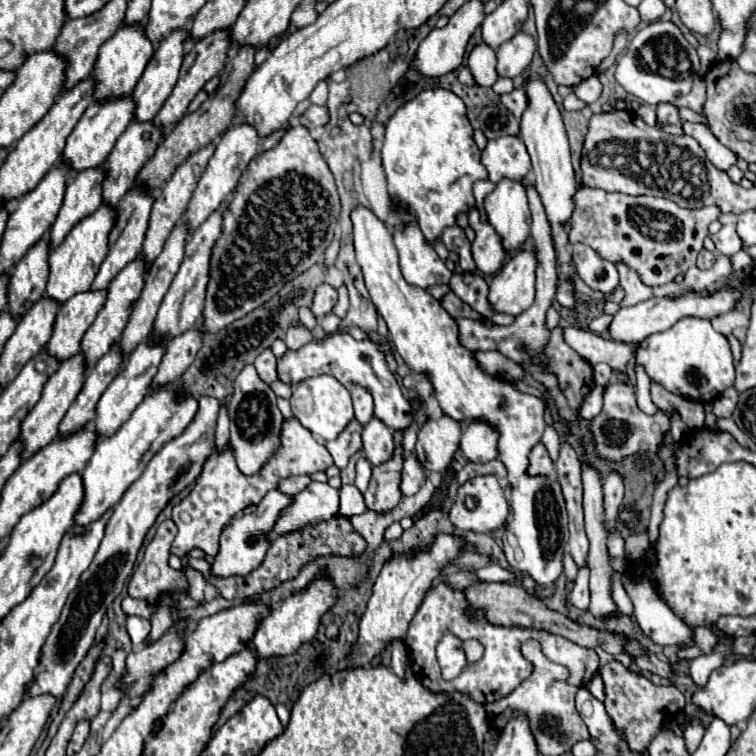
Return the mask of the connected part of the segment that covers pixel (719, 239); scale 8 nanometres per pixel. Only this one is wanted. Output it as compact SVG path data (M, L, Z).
M727 221L721 231L717 235L711 235L713 243L717 243L717 251L719 253L725 253L725 255L735 255L743 249L743 241L739 239L737 231L735 231L735 223L733 221Z

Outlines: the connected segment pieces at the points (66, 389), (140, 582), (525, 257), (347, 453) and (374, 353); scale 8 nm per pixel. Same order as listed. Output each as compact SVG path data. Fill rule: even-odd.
M79 351L71 359L63 361L61 367L57 369L57 373L53 373L49 377L49 381L43 387L43 395L41 395L39 403L29 411L29 415L21 423L21 431L23 431L21 439L25 441L25 449L21 455L23 459L31 457L35 451L39 451L39 447L45 447L47 443L51 443L51 439L55 439L59 435L59 423L61 423L63 415L67 413L67 409L71 407L71 403L77 399L79 391L83 389L85 373L87 373L87 359L83 359L83 353Z
M173 521L159 525L155 539L145 549L145 559L137 567L135 575L129 581L129 595L145 599L148 603L157 604L163 591L185 591L187 579L183 571L169 567L169 547L177 535Z
M517 251L509 263L493 277L489 287L489 303L499 313L519 315L531 307L535 299L535 251Z
M353 419L337 439L325 443L327 451L331 453L331 457L339 469L343 469L347 465L347 461L353 453L361 451L361 447L363 447L361 431L363 431L363 425L357 419Z
M331 335L323 343L307 343L299 351L287 351L283 359L277 361L277 375L283 383L295 385L303 379L317 375L331 375L339 383L355 383L367 387L375 399L375 417L381 419L393 431L405 431L413 421L413 405L403 397L395 375L387 369L385 355L371 341L355 341L351 335Z

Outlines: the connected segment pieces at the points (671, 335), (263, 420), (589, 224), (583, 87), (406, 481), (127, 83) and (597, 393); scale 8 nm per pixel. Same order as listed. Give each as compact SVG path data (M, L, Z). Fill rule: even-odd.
M679 319L675 327L649 335L637 347L637 363L641 363L647 375L661 383L667 391L679 393L693 401L711 401L729 389L735 381L733 355L725 335L717 333L705 319Z
M247 365L235 379L235 393L229 401L231 419L231 449L237 467L243 475L255 475L261 471L263 463L275 455L279 449L279 431L283 429L283 415L277 407L277 397L267 383L263 383L253 365Z
M591 187L577 189L575 205L569 241L585 243L603 259L613 263L623 259L641 275L645 285L671 283L675 275L693 267L697 253L703 247L703 239L707 237L709 223L721 217L717 207L683 209L661 197L631 197L623 193L605 193Z
M593 75L593 77L585 79L583 83L579 83L573 91L575 91L575 95L577 95L579 99L583 99L585 103L595 103L595 101L601 97L603 85L601 85L599 77L597 77L597 75Z
M411 455L409 459L405 459L403 463L403 471L401 471L401 493L405 497L415 495L419 491L419 487L425 483L425 469L417 463L417 457Z
M147 21L143 23L131 23L131 27L123 25L103 47L99 49L99 59L93 69L93 79L97 81L95 87L95 97L99 101L105 101L111 95L127 95L129 91L135 89L137 81L141 79L151 55L155 53L155 43L143 35L143 27L147 27Z
M595 385L591 389L591 395L587 395L587 399L583 399L583 407L579 407L579 415L583 419L591 421L595 415L599 415L601 405L603 405L603 389L599 385Z

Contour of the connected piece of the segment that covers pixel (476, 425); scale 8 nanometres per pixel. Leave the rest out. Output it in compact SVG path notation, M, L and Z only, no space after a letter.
M471 421L461 437L461 451L473 463L489 463L497 459L497 431L483 423Z

